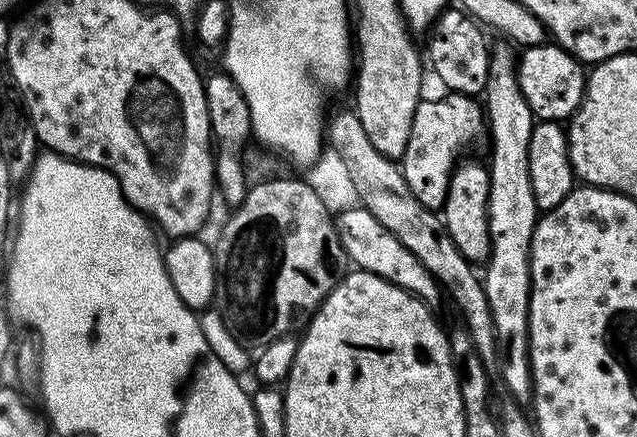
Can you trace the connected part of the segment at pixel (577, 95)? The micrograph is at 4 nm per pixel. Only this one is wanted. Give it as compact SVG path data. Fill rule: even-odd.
M558 44L529 46L522 53L517 62L517 77L532 115L544 122L570 119L583 103L587 89L584 63Z

